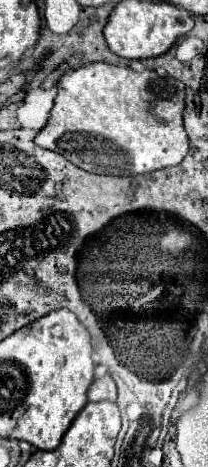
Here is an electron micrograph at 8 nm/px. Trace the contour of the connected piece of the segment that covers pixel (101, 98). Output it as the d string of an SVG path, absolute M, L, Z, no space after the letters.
M92 63L72 71L70 75L60 77L58 95L54 99L50 119L46 127L36 135L34 143L44 149L60 153L62 157L66 157L76 167L88 173L100 173L100 175L134 177L134 175L166 169L172 165L180 165L190 149L188 135L182 123L184 99L186 99L186 89L184 83L178 79L158 77L148 69L138 73L130 67Z

